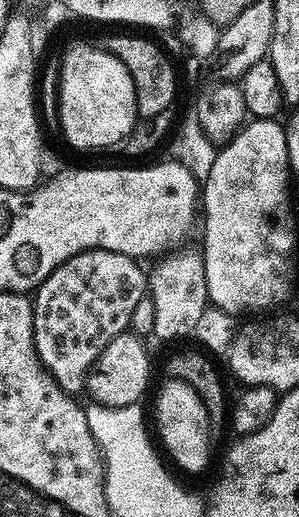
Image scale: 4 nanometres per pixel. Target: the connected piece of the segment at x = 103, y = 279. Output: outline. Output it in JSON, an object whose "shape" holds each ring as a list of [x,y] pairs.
{"shape":[[[91,248],[87,252],[80,252],[74,256],[70,256],[67,262],[63,262],[56,270],[54,270],[48,278],[41,283],[41,287],[36,289],[35,299],[32,301],[33,305],[33,343],[38,352],[38,357],[41,363],[48,371],[54,374],[58,386],[63,391],[70,394],[77,394],[77,391],[84,389],[87,384],[87,377],[97,360],[101,356],[101,351],[105,349],[108,344],[112,342],[117,335],[129,328],[129,319],[131,314],[135,314],[135,306],[139,306],[141,299],[147,295],[147,272],[140,268],[138,261],[127,254],[119,254],[111,250],[103,250],[102,248]]]}

